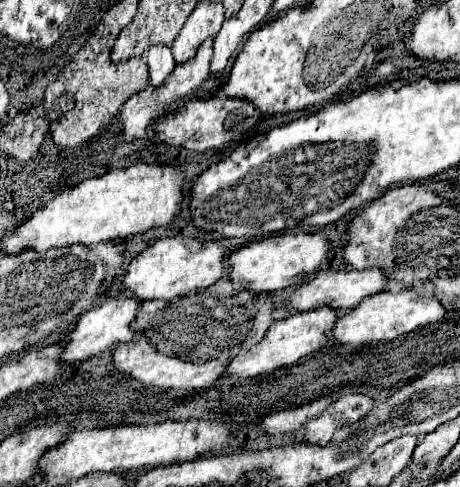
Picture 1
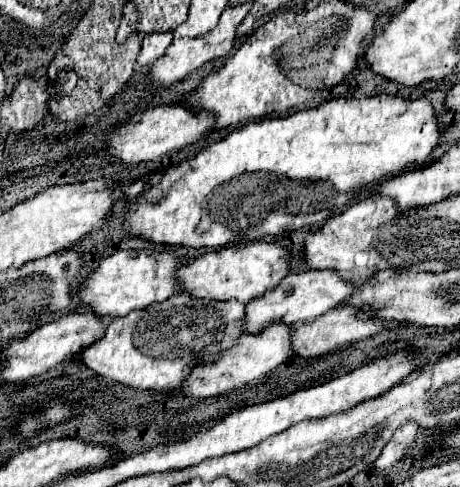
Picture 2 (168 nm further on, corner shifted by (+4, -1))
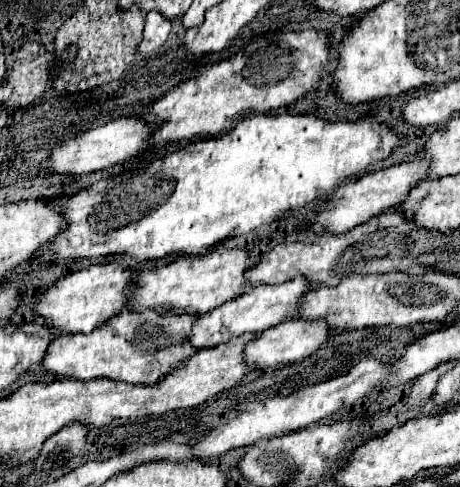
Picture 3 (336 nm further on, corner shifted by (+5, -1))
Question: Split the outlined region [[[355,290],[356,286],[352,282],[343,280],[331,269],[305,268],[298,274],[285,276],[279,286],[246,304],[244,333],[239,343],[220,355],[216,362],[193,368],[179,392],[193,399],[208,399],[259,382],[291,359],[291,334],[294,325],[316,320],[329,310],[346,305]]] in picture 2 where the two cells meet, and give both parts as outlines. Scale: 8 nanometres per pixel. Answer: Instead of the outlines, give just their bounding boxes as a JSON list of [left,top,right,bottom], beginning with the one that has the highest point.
[[243,268,356,334],[179,323,294,399]]

